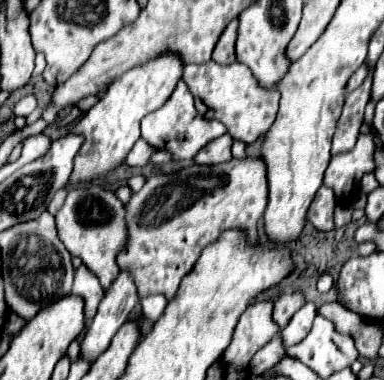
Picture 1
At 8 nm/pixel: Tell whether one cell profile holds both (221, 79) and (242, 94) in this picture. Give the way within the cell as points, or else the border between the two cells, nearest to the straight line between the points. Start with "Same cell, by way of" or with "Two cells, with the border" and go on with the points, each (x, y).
Same cell, by way of (228, 94)

